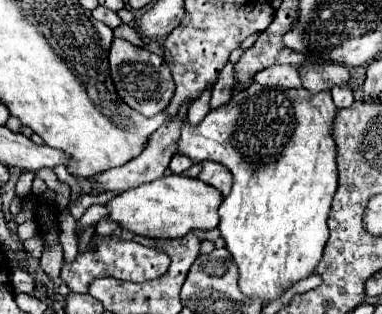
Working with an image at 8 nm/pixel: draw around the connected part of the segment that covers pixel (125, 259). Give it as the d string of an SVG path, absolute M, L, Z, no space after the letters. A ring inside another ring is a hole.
M97 239L97 249L91 251L87 249L85 253L77 255L77 259L67 265L63 263L61 267L61 279L69 285L73 293L87 293L89 283L97 277L115 277L123 281L149 281L159 275L163 275L169 267L169 257L157 249L139 245L135 241L123 241L123 239Z

